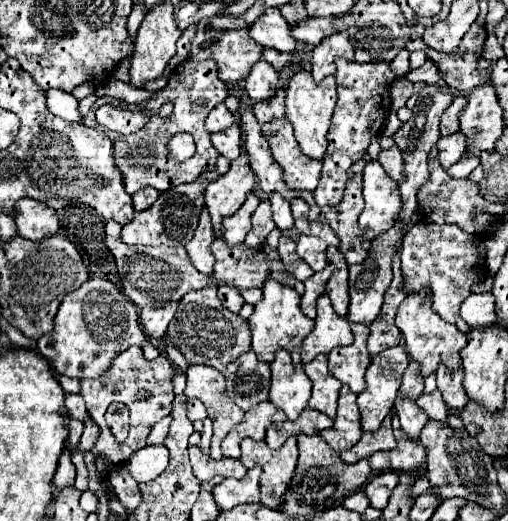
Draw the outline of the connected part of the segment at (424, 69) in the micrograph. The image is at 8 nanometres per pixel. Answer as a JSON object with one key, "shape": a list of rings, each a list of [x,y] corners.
{"shape":[[[427,59],[420,68],[410,71],[405,77],[412,83],[424,82],[427,84],[438,85],[439,88],[445,90],[450,90],[445,81],[438,76],[437,72],[438,69],[436,64],[434,64],[432,60]]]}

